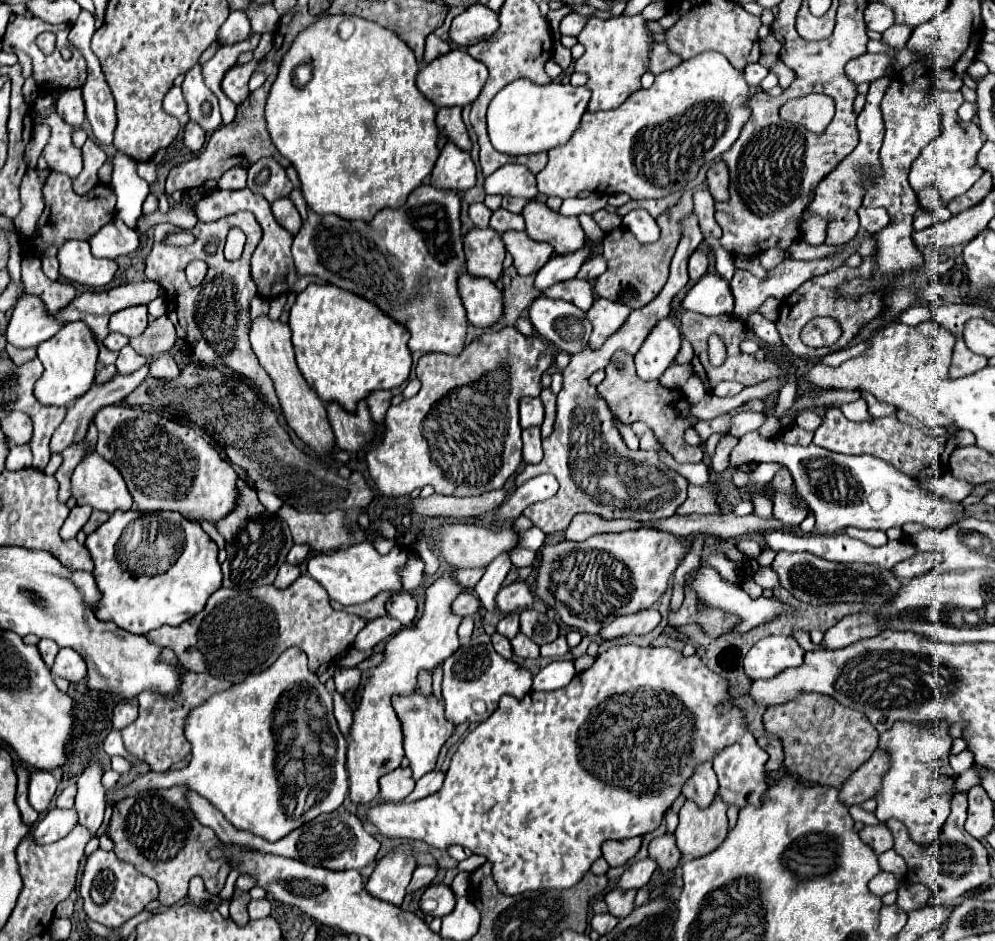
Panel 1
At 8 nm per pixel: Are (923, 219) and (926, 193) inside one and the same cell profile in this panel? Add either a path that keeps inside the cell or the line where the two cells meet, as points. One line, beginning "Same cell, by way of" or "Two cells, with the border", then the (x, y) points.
Two cells, with the border (921, 208), (928, 209), (928, 211), (932, 211), (932, 213), (935, 213), (938, 216), (938, 221)

